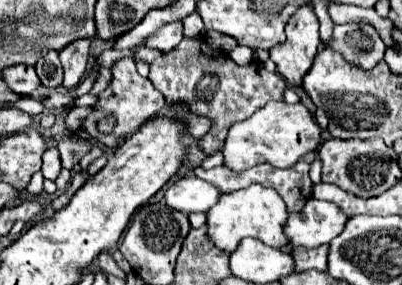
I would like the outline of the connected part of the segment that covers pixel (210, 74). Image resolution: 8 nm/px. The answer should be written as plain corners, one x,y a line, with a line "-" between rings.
183,39
171,53
141,47
137,49
137,59
145,59
151,65
149,81
163,93
169,105
183,103
191,113
213,121
211,129
199,139
199,149
205,155
213,155
223,149
225,135
233,123
251,117
269,101
281,101
283,91
287,89
287,83
279,73
269,73
261,63
239,67
221,51
209,47
203,39

